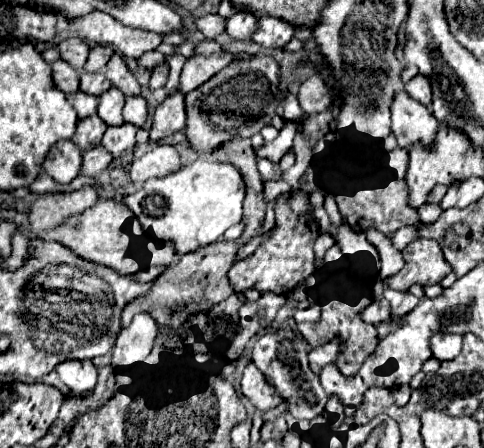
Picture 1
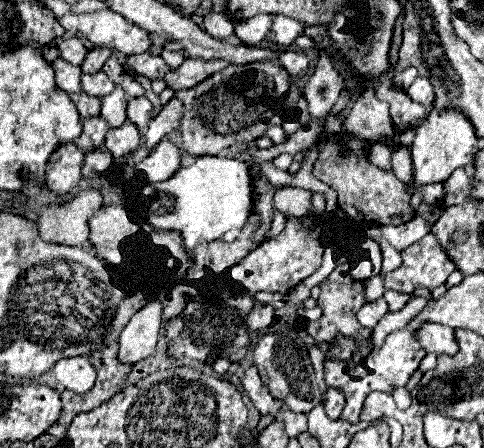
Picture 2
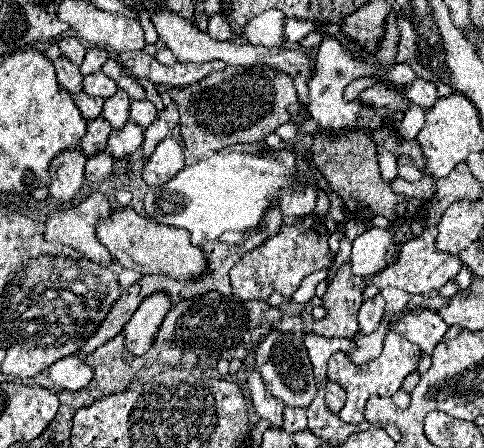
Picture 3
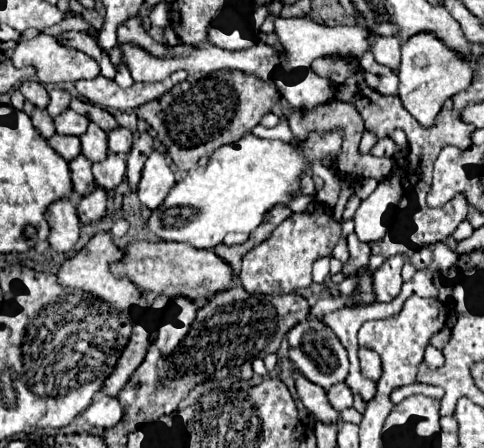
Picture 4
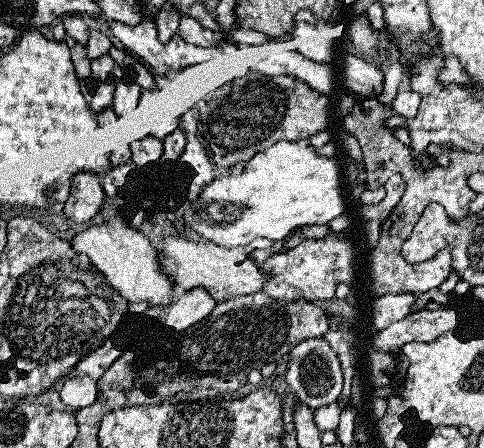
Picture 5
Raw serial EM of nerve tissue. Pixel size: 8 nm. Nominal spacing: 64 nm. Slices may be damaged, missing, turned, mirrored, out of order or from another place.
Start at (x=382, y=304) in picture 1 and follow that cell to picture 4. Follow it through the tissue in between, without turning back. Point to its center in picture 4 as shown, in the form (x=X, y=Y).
(x=386, y=283)

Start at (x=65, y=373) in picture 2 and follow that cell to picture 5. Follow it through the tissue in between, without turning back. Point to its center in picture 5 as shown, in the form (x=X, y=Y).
(x=77, y=392)

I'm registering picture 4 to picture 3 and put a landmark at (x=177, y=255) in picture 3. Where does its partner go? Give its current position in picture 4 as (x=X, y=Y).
(x=186, y=270)

